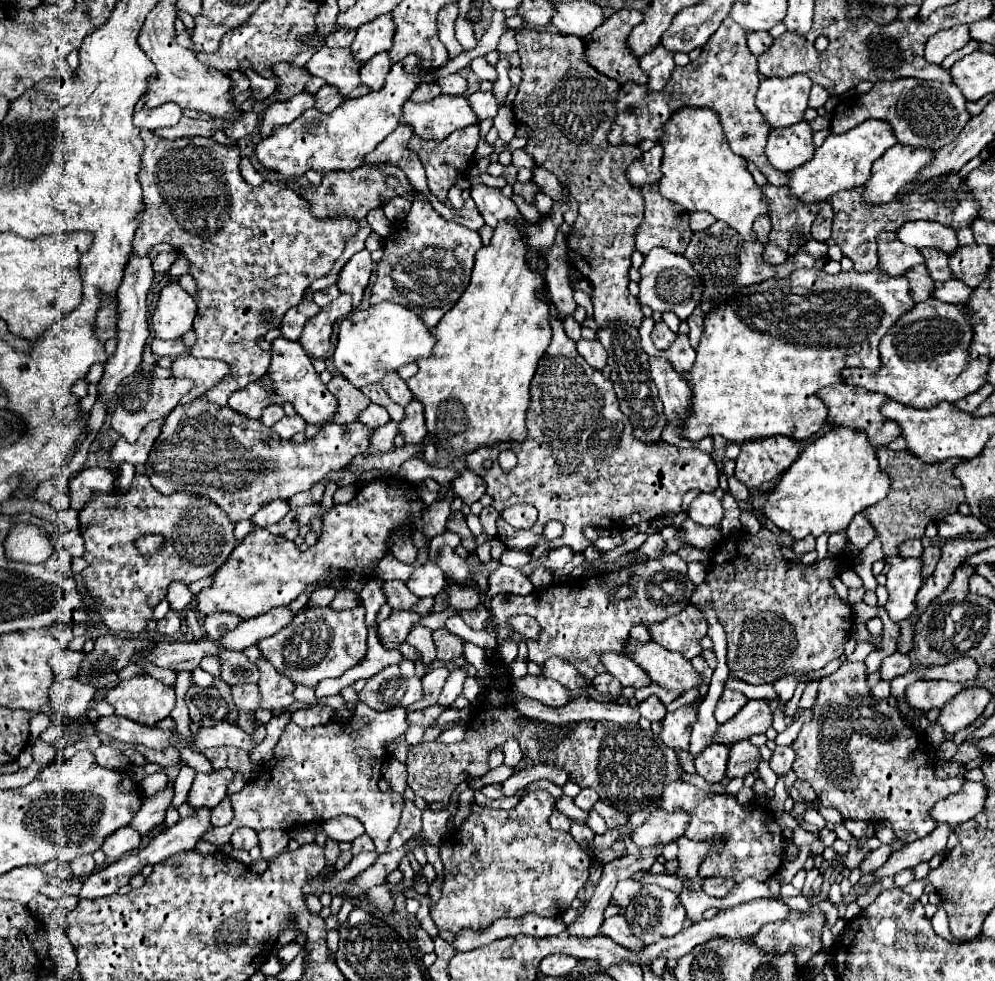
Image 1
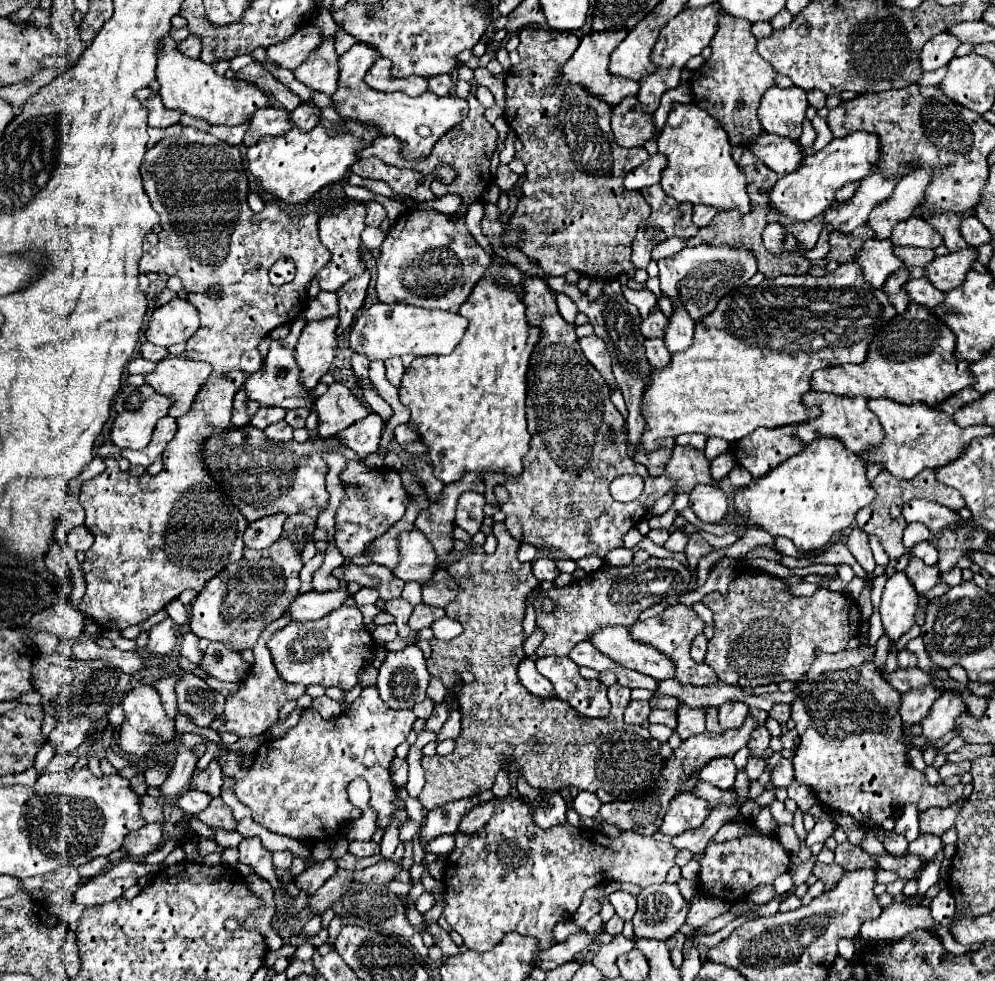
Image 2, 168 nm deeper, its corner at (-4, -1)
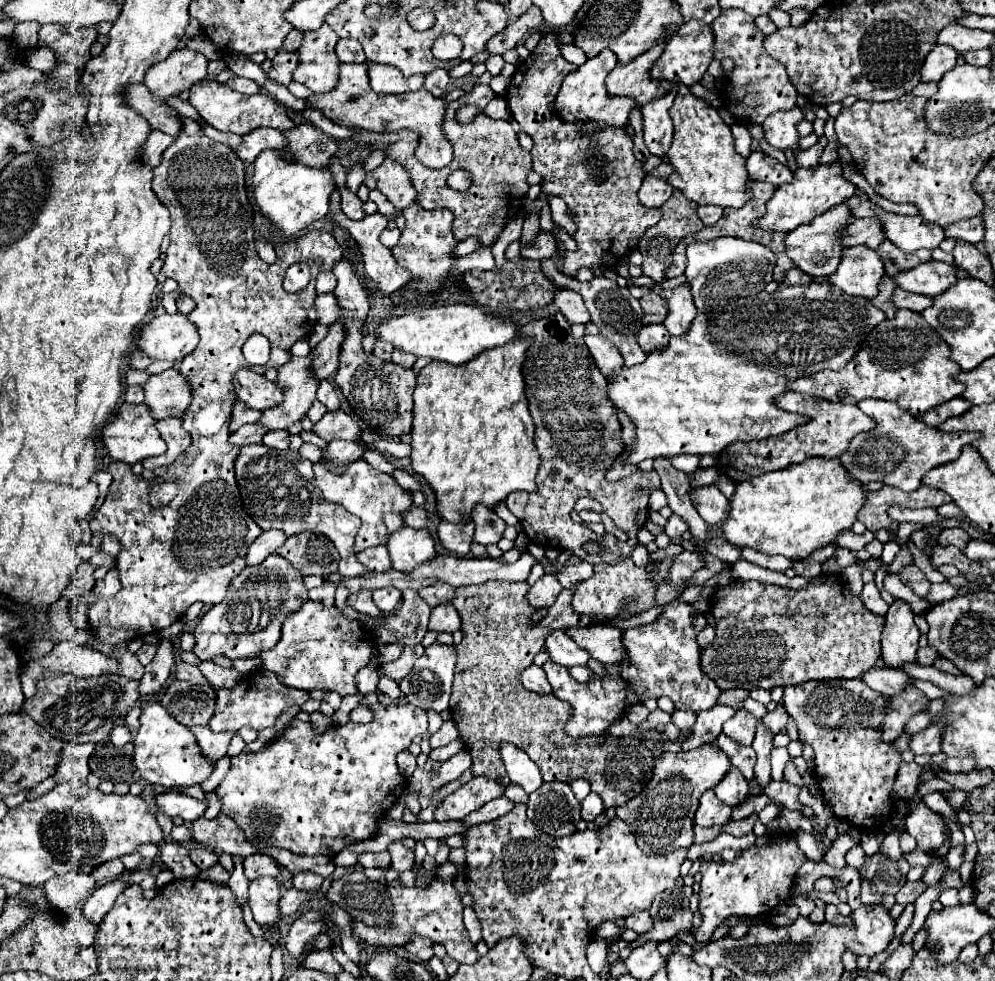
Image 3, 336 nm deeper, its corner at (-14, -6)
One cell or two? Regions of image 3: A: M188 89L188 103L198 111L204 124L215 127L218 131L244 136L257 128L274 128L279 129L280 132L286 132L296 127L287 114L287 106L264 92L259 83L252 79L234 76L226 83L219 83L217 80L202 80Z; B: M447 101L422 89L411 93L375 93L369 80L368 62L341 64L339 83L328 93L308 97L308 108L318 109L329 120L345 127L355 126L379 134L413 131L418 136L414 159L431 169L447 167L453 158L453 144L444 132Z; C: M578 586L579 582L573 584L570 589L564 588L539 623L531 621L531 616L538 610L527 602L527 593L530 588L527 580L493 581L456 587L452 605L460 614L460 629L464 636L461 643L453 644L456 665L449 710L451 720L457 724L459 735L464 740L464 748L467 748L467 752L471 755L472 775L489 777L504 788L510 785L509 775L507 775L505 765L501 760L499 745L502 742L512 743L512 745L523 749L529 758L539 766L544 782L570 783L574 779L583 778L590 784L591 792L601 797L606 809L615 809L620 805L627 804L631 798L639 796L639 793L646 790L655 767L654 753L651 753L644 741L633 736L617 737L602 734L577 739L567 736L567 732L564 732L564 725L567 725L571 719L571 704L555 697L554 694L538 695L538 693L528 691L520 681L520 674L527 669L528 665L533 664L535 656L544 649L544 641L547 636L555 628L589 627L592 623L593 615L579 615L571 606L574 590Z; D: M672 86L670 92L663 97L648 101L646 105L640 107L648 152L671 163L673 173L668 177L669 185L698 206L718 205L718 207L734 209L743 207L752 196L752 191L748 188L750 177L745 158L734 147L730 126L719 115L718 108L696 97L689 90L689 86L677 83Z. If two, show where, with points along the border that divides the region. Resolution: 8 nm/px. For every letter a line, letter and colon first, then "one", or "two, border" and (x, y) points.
A: two, border (225, 83), (234, 90), (245, 94), (254, 94), (262, 91)
B: one
C: one
D: two, border (678, 84), (672, 105), (668, 110), (673, 126), (673, 136), (665, 158)

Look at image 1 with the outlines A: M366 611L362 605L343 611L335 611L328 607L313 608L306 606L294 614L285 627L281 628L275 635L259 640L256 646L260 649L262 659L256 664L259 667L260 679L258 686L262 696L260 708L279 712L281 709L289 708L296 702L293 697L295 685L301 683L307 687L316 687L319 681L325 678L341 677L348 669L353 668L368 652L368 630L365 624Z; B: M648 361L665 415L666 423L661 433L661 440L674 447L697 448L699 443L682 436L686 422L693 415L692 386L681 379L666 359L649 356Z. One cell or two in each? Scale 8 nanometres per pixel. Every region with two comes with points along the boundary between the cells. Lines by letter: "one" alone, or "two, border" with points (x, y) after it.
A: two, border (262, 658), (278, 673), (283, 674), (295, 684)
B: one

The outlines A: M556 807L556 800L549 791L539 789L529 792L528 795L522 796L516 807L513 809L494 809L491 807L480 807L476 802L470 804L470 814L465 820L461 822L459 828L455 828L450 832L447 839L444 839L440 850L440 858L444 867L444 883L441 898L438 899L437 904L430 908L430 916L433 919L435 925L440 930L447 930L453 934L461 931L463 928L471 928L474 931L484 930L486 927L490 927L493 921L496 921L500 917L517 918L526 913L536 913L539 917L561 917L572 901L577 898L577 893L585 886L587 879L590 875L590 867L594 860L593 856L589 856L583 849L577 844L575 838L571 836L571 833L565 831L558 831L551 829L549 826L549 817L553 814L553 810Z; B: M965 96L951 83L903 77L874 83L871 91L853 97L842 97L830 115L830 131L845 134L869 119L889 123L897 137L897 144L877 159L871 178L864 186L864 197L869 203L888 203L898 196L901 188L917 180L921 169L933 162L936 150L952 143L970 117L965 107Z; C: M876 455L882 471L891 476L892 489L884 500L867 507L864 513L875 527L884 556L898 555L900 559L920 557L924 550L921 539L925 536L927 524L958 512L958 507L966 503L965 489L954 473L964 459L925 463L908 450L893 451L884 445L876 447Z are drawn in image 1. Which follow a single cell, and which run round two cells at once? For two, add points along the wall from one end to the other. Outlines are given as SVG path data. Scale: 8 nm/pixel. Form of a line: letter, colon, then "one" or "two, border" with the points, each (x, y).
A: one
B: two, border (897, 142), (913, 146), (930, 147), (935, 150)
C: two, border (920, 540), (916, 537), (906, 537), (896, 546), (898, 554)

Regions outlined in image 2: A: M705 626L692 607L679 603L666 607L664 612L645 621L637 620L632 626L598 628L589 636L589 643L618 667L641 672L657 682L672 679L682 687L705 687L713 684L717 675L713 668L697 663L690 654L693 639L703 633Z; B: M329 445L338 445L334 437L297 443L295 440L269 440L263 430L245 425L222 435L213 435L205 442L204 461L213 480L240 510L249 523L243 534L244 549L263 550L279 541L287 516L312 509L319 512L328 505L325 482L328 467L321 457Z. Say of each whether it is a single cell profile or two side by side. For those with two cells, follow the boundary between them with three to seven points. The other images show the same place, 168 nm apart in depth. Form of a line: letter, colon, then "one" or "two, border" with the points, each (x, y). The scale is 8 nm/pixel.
A: two, border (628, 627), (628, 633), (634, 639), (654, 647), (672, 663), (672, 678)
B: two, border (285, 517), (282, 514), (266, 515), (250, 523)

